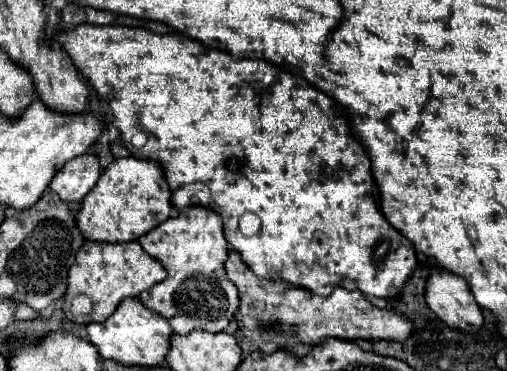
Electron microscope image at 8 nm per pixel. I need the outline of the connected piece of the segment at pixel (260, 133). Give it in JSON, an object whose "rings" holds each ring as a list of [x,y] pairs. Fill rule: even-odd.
{"rings":[[[82,24],[72,30],[62,30],[56,40],[66,48],[78,70],[90,80],[94,90],[112,106],[114,112],[114,126],[120,130],[122,140],[126,142],[128,150],[136,158],[144,160],[158,160],[166,172],[166,180],[172,190],[172,204],[174,208],[182,210],[186,206],[206,206],[218,212],[224,220],[224,234],[226,240],[234,246],[234,250],[240,252],[242,260],[248,264],[248,268],[258,276],[258,278],[268,278],[268,280],[284,280],[288,284],[294,284],[298,288],[306,288],[314,294],[320,296],[330,296],[334,288],[338,286],[352,286],[360,290],[364,296],[372,298],[384,298],[386,302],[400,300],[402,288],[406,280],[412,276],[416,268],[416,252],[414,246],[398,232],[394,230],[388,220],[382,216],[378,210],[376,202],[376,192],[374,192],[374,178],[370,170],[370,158],[368,154],[364,156],[364,146],[360,144],[358,138],[348,130],[346,118],[340,114],[340,106],[336,100],[332,100],[328,94],[314,86],[302,86],[294,80],[292,74],[280,70],[278,66],[264,62],[264,60],[246,60],[246,58],[234,58],[228,52],[208,48],[198,40],[190,38],[178,38],[176,34],[154,34],[146,28],[128,28],[128,26],[92,26],[92,24]],[[136,132],[146,134],[146,144],[142,148],[132,146],[132,136]],[[252,212],[262,220],[260,234],[256,236],[244,236],[238,230],[238,220],[242,214]]]}

